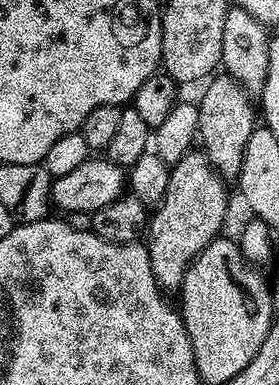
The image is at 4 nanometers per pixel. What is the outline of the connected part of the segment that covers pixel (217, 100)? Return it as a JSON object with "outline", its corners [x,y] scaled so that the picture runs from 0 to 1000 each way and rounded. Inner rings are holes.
{"outline":[[[767,197],[735,216],[724,257],[706,257],[710,345],[720,397],[735,400],[753,434],[803,468],[849,465],[875,426],[875,384],[918,332],[918,275],[900,247],[832,200]]]}

